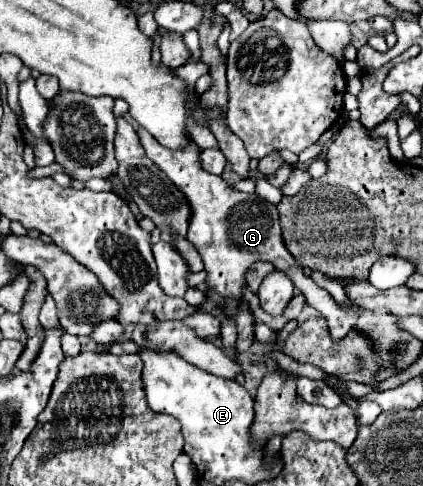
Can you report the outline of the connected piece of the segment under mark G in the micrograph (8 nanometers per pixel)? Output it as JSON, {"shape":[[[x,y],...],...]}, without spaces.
{"shape":[[[138,128],[140,142],[146,150],[146,156],[158,164],[160,170],[174,182],[174,186],[186,196],[190,204],[190,222],[188,222],[188,240],[198,248],[204,268],[208,270],[208,286],[210,290],[220,292],[222,296],[242,298],[242,286],[246,284],[244,272],[250,268],[250,264],[258,260],[272,262],[276,268],[286,272],[294,286],[306,296],[306,302],[314,306],[324,318],[328,318],[330,332],[334,340],[342,338],[358,320],[358,312],[352,308],[340,306],[324,288],[316,286],[298,266],[294,256],[288,252],[284,238],[282,238],[282,226],[280,226],[280,214],[274,204],[262,200],[256,192],[246,194],[236,188],[232,188],[222,176],[210,174],[202,168],[200,152],[194,142],[188,142],[184,148],[168,150],[152,134],[148,134],[144,128]]]}

